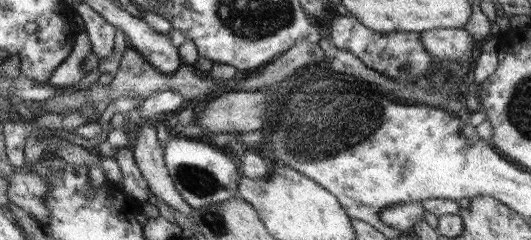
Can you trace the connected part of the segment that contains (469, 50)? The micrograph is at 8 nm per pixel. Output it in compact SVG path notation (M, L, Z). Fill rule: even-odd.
M464 28L433 29L421 33L421 44L435 59L467 60L476 58L479 44Z

